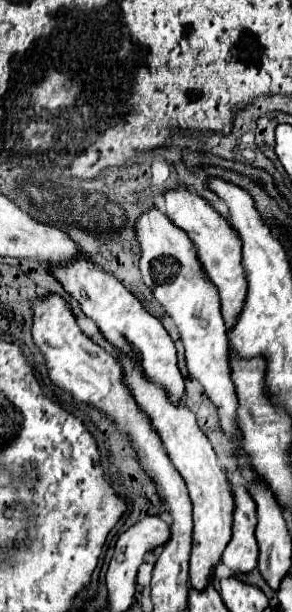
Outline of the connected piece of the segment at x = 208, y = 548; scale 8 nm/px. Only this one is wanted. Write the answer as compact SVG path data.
M118 353L118 359L124 365L126 385L134 393L134 399L140 405L140 409L150 417L154 429L160 433L170 461L174 463L174 467L178 469L178 473L182 475L182 479L190 491L190 499L192 499L192 507L194 507L194 511L192 511L194 541L192 541L192 557L190 557L190 585L194 589L204 589L208 579L214 577L220 555L222 555L226 543L230 541L230 533L232 533L234 499L232 499L230 485L226 483L226 471L218 463L210 441L200 431L194 413L184 403L174 405L162 387L146 381L142 375L142 369L138 367L138 363L134 363L134 359L130 359L122 353Z

